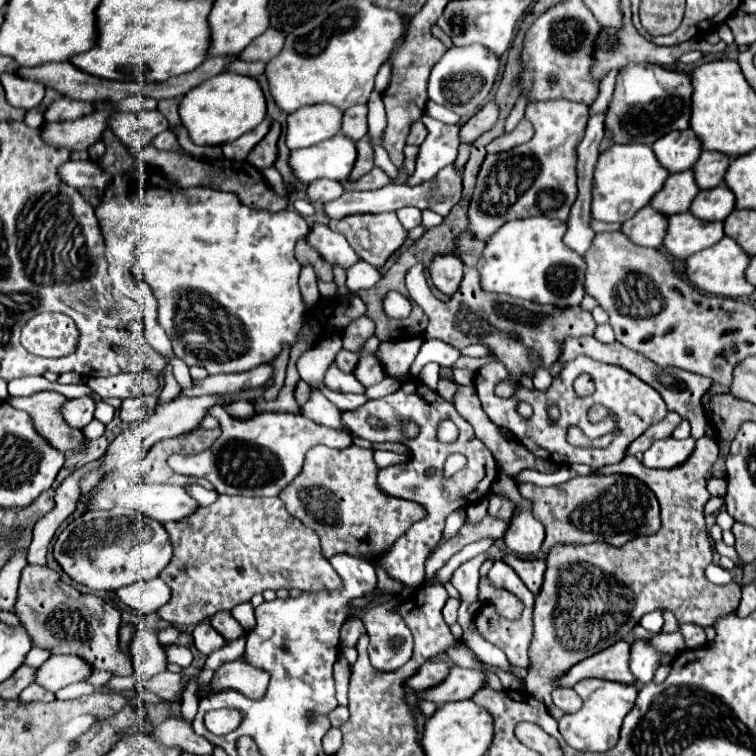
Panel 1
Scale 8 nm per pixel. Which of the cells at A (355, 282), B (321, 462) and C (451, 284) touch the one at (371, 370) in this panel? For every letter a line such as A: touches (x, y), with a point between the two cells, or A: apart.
A: apart
B: apart
C: apart

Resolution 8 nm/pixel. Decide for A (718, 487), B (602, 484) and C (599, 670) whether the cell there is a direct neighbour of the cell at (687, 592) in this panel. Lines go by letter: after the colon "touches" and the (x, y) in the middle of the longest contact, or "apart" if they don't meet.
A: touches (705, 485)
B: touches (631, 538)
C: touches (585, 658)

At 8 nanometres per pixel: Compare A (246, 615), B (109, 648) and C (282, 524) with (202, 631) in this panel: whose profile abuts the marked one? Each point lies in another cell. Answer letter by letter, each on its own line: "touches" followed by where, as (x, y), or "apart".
A: apart
B: apart
C: touches (198, 623)

